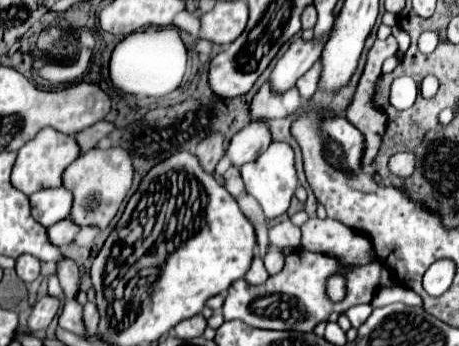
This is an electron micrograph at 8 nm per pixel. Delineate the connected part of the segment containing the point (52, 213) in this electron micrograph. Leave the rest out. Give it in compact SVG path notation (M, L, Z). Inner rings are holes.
M41 189L29 197L31 201L31 215L43 227L51 227L61 219L69 217L69 209L73 203L73 195L63 189Z

